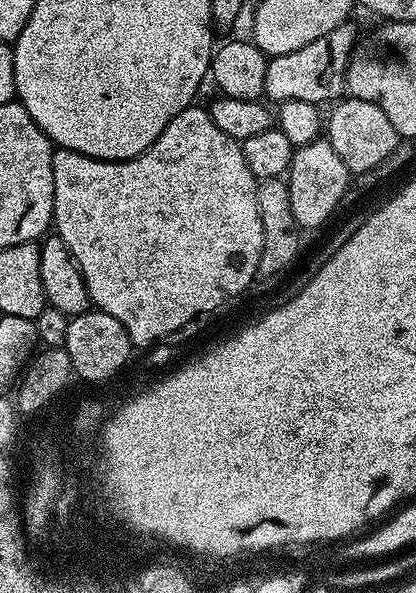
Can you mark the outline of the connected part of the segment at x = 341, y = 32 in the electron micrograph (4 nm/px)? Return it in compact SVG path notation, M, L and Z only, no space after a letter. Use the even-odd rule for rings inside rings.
M347 22L336 26L336 30L324 34L324 38L316 38L316 42L308 42L308 46L292 50L292 54L269 57L264 74L265 99L273 102L299 100L319 106L325 105L325 100L337 101L346 92L346 67L356 47L352 25Z

